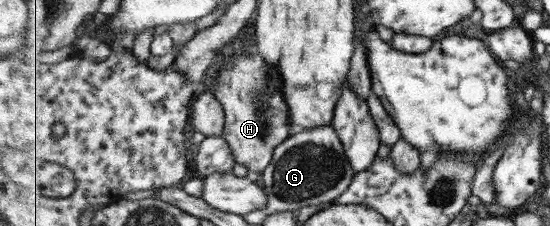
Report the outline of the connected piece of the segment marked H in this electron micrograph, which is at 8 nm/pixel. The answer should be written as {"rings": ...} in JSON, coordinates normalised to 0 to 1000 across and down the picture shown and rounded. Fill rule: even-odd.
{"rings":[[[435,190],[425,283],[404,319],[400,363],[387,398],[395,442],[407,465],[411,553],[405,602],[418,637],[429,717],[471,770],[495,717],[502,655],[525,611],[525,491],[500,496],[500,478],[489,469],[489,434],[511,398],[513,354],[473,230],[445,239]]]}

